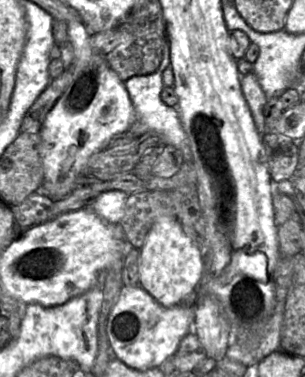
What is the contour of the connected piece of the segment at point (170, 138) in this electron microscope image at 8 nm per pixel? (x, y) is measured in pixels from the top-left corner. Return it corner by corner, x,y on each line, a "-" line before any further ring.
168,38
168,45
165,46
165,50
163,53
162,61
158,67
158,69
147,75
139,75
133,76
124,81
125,87
128,91
130,100
136,110
137,113
137,122
129,129
131,132
145,132
145,133
153,133
160,137
163,142
163,145
171,145
175,148
179,149
183,155
183,159
186,162
193,162
192,161
192,152
190,150
189,139
187,134
184,130
183,124
180,119
180,114
177,107
171,107
165,104
161,99
161,92
164,87
163,85
163,72
164,70
171,65
170,61
170,45
169,45
169,38

